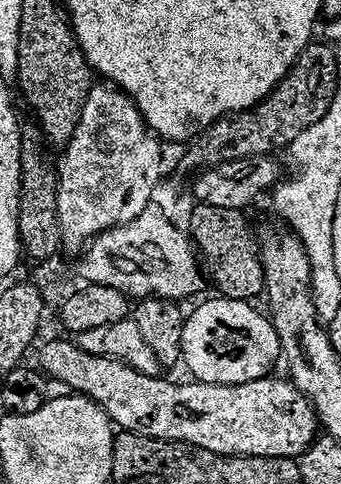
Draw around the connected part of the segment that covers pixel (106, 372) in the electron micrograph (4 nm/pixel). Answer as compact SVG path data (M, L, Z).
M72 339L69 340L49 340L41 348L41 364L39 368L46 377L58 380L61 384L66 384L66 389L72 390L74 393L87 396L90 400L96 401L101 405L109 415L109 419L122 432L134 432L137 436L150 436L156 440L175 440L182 444L194 444L196 448L206 448L212 452L217 452L220 456L287 456L290 458L300 457L301 453L313 443L318 435L317 424L319 425L319 417L309 399L304 392L297 389L297 385L285 380L272 380L272 375L266 374L260 376L257 380L251 382L243 382L242 384L203 384L200 382L192 382L193 384L176 384L173 380L164 380L161 374L150 374L147 372L137 372L129 364L125 364L122 360L116 360L114 356L96 356L95 354L87 354L87 350L83 350Z

